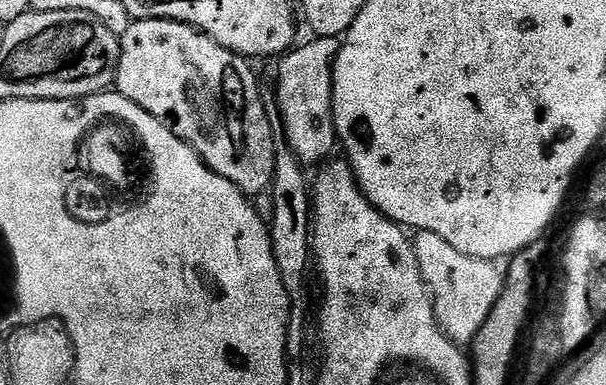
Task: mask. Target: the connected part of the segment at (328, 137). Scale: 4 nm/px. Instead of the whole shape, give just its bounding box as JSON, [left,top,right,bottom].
[277,37,341,168]

